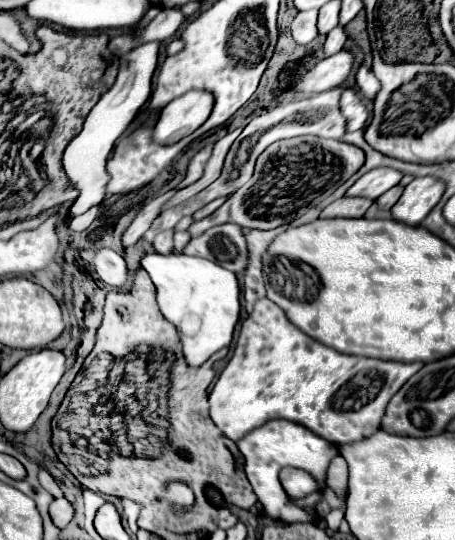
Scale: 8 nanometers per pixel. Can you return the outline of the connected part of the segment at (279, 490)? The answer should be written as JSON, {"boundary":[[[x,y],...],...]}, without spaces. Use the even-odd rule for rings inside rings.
{"boundary":[[[269,421],[263,427],[245,435],[241,441],[237,441],[237,447],[245,455],[245,473],[253,489],[257,491],[261,505],[267,509],[271,517],[281,519],[283,523],[295,523],[295,521],[313,523],[313,519],[325,517],[331,511],[330,505],[323,499],[317,501],[314,507],[316,513],[295,507],[291,503],[291,497],[285,493],[281,485],[279,473],[283,467],[301,467],[301,469],[307,469],[319,483],[323,483],[329,461],[335,457],[335,451],[337,451],[333,443],[321,439],[319,435],[313,435],[303,425],[291,423],[291,421]]]}

